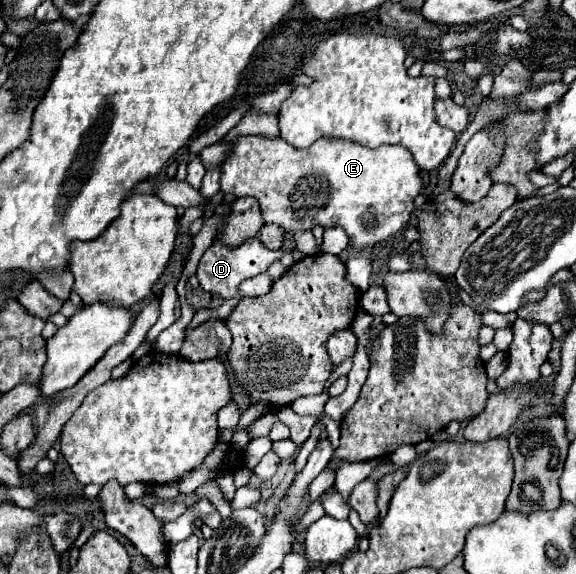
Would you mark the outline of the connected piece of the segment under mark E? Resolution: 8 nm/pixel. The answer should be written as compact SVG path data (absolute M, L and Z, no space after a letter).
M244 135L234 139L232 149L220 165L220 189L234 197L256 197L260 201L260 213L264 223L278 225L286 235L298 231L312 231L316 225L342 227L348 233L350 245L344 249L344 263L348 253L360 253L360 249L372 247L380 241L390 239L406 227L414 209L412 201L422 189L420 171L408 149L400 145L380 145L376 149L360 145L358 141L344 141L338 137L322 137L308 149L296 149L282 137Z

